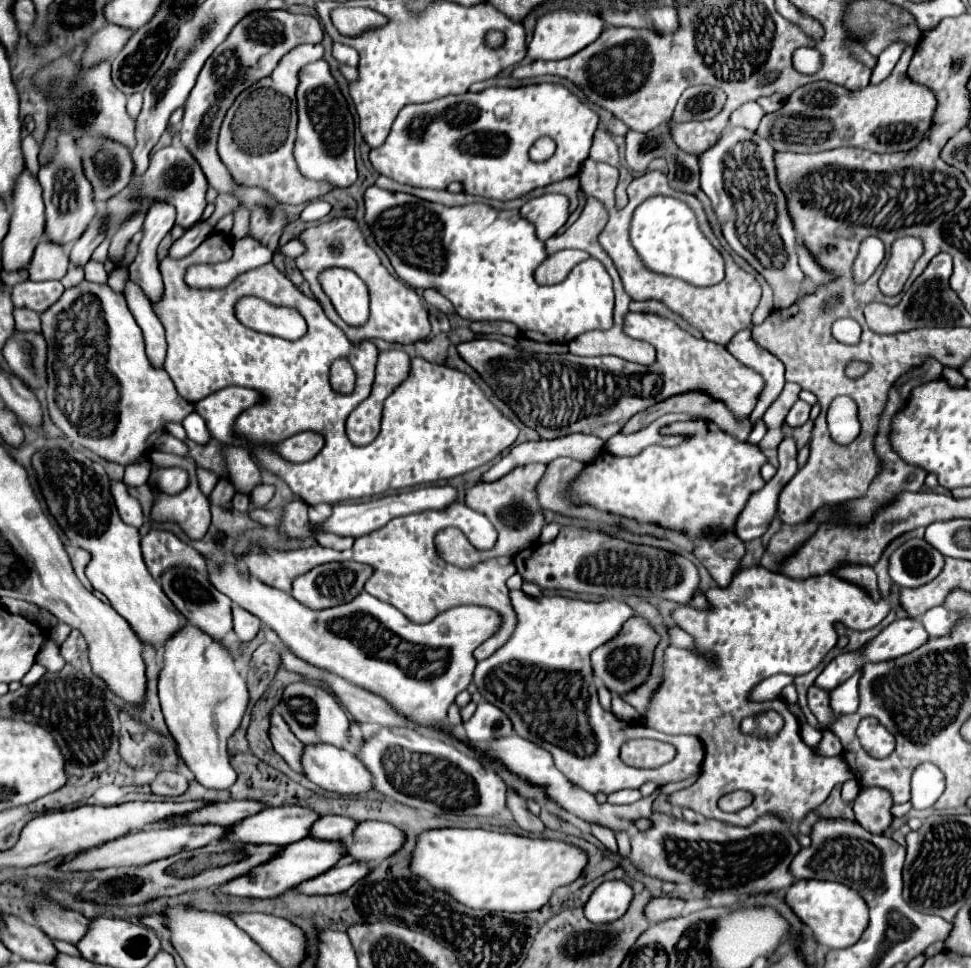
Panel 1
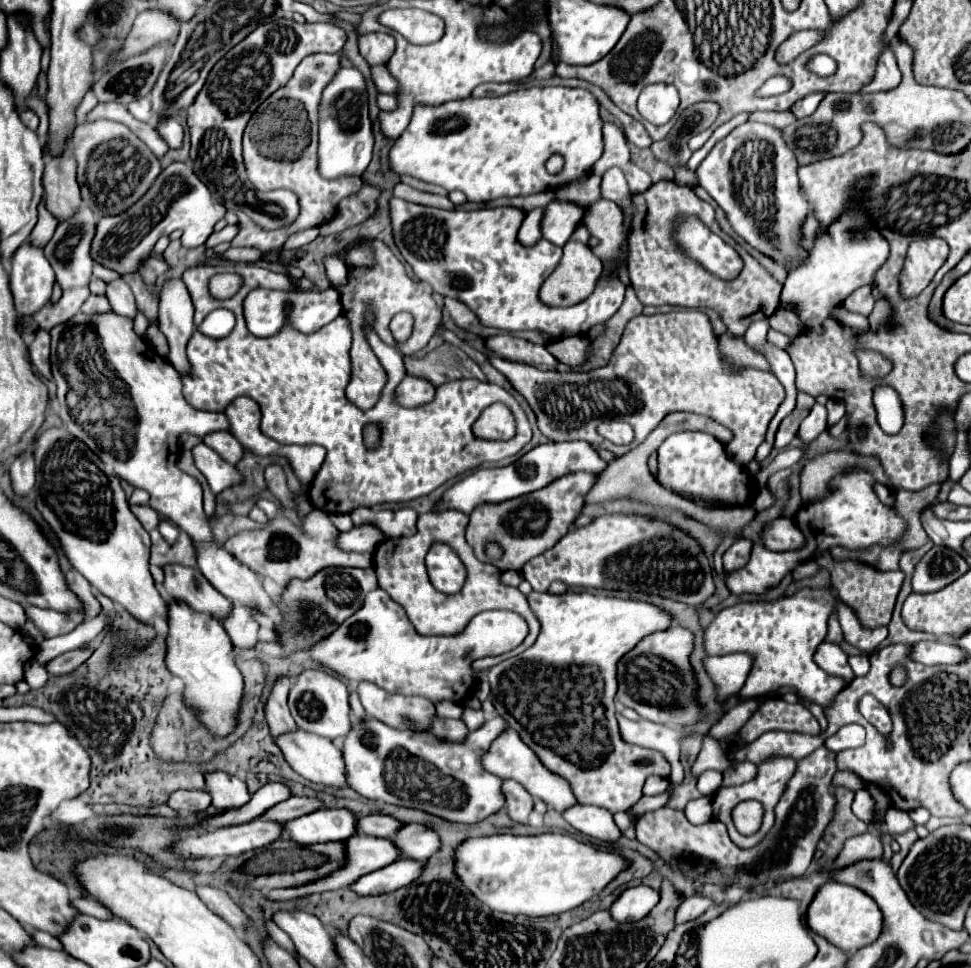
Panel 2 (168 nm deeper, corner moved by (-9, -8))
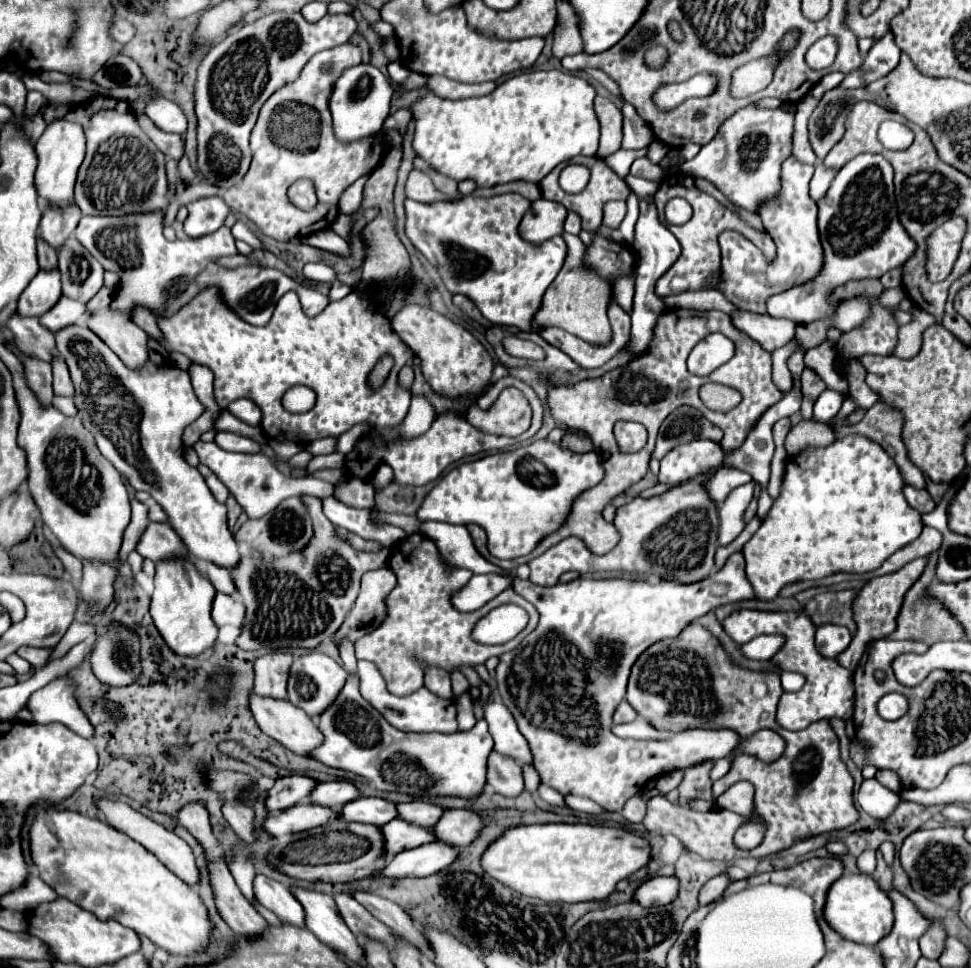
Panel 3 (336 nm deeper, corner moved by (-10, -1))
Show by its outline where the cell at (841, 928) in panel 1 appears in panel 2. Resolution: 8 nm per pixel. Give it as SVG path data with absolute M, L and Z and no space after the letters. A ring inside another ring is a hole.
M830 880L816 892L816 896L808 908L806 920L808 920L808 926L816 934L824 936L830 944L838 946L844 952L856 952L862 946L876 942L882 932L882 912L878 908L878 904L862 890L840 884L836 880Z

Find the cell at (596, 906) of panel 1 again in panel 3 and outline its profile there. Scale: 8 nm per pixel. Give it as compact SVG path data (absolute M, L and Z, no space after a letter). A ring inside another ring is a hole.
M649 877L643 885L637 887L633 899L641 907L657 907L667 905L677 895L677 879L675 877Z

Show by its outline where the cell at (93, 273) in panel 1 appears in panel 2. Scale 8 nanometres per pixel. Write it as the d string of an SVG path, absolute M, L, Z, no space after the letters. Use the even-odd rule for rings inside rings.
M118 278L114 282L108 284L106 288L106 298L110 300L112 308L116 314L120 316L128 316L128 318L136 318L136 312L138 312L138 306L136 306L136 300L134 300L134 294L130 290L130 286Z

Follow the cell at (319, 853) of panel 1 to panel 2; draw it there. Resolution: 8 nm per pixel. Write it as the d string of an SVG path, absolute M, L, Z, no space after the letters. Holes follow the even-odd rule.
M354 834L348 838L348 848L352 848L352 864L344 868L344 872L336 872L336 876L328 876L328 880L320 880L320 884L308 884L308 888L286 888L272 890L268 898L272 900L292 900L302 898L312 892L336 890L346 884L354 884L360 876L380 870L400 858L400 850L394 840L378 838L368 834Z

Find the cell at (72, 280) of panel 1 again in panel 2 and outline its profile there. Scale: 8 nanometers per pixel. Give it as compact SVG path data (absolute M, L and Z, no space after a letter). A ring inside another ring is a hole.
M90 296L88 300L86 300L86 304L82 306L82 312L84 314L88 314L88 316L92 316L92 314L102 314L102 312L112 312L112 306L110 306L110 302L106 300L106 296Z

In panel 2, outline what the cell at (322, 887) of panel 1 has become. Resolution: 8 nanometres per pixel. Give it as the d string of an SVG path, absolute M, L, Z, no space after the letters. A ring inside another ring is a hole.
M400 858L396 864L388 864L388 868L380 868L380 872L372 872L372 876L362 876L352 884L352 890L360 896L384 894L406 884L412 884L424 870L424 862L412 858Z

